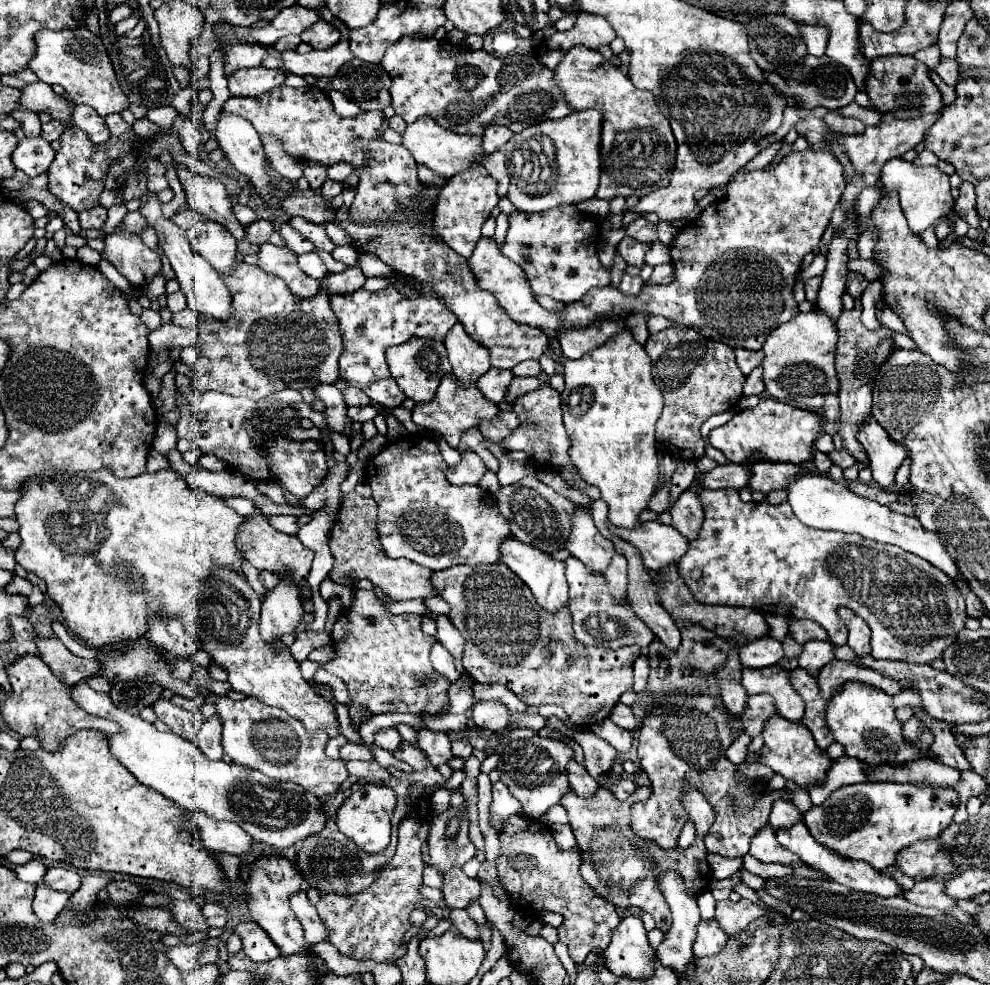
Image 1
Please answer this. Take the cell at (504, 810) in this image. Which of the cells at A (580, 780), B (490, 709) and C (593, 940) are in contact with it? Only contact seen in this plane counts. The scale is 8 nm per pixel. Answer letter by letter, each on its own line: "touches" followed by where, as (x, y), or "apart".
A: apart
B: apart
C: touches (505, 820)

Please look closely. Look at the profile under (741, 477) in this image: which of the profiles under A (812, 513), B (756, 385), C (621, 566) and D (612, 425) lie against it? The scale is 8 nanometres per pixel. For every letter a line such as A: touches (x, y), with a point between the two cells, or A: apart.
A: apart
B: apart
C: apart
D: apart

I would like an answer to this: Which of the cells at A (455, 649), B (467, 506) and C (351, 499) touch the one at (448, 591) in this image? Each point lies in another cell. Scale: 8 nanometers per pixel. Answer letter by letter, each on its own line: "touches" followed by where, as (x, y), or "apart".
A: touches (459, 633)
B: touches (472, 564)
C: touches (431, 584)

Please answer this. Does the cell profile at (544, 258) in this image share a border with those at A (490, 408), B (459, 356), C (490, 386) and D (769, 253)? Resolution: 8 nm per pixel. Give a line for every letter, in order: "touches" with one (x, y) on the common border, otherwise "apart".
A: apart
B: apart
C: apart
D: touches (520, 270)

